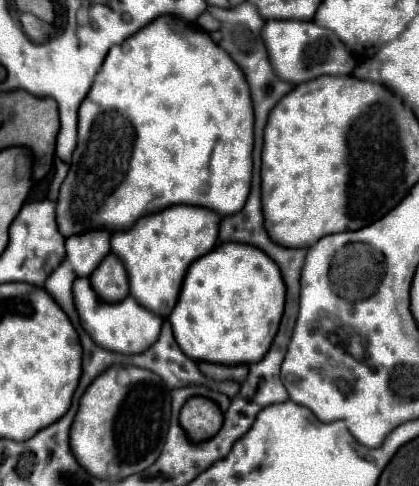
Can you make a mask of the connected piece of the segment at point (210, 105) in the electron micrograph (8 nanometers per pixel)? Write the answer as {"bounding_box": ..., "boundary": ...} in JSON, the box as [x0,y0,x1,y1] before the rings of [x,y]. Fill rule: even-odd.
{"bounding_box":[57,16,255,238],"boundary":[[[161,16],[143,26],[139,32],[129,36],[125,42],[113,46],[103,62],[101,72],[95,76],[95,82],[83,100],[79,108],[79,144],[73,154],[71,170],[61,186],[59,200],[57,200],[57,226],[59,232],[67,238],[73,234],[81,234],[93,228],[105,228],[111,232],[127,230],[131,228],[141,216],[147,216],[151,212],[159,212],[159,208],[175,206],[175,204],[193,204],[193,206],[205,206],[221,216],[235,214],[243,208],[243,202],[247,200],[251,178],[253,178],[253,126],[255,126],[255,114],[251,104],[251,90],[245,80],[243,70],[211,40],[211,36],[201,30],[199,26],[193,26],[193,22],[175,18],[175,16]]]}

